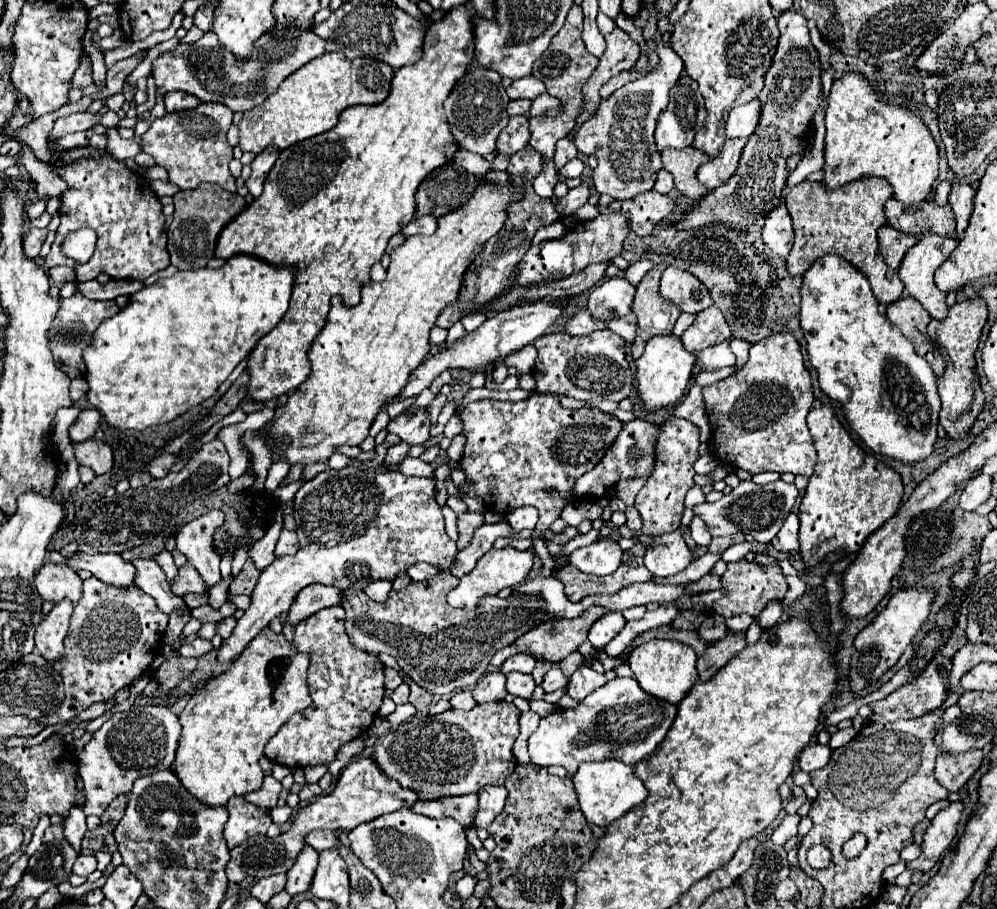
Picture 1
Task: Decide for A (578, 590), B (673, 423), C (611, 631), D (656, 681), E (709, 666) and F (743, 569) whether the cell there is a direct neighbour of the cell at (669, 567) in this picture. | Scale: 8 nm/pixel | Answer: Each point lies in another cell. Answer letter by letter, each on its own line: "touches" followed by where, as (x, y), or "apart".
A: touches (647, 569)
B: touches (667, 533)
C: apart
D: apart
E: apart
F: apart

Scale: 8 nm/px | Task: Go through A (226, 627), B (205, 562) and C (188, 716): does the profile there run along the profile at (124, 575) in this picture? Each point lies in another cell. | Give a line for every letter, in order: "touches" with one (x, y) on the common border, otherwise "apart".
A: apart
B: apart
C: apart

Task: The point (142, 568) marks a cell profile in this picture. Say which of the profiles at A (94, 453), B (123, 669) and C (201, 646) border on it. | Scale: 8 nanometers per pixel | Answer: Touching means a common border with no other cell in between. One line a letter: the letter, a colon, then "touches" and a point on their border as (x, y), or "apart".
A: apart
B: touches (152, 597)
C: apart

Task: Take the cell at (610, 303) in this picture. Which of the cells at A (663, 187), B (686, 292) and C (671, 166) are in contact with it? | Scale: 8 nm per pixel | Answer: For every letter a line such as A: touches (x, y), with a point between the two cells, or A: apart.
A: apart
B: apart
C: apart

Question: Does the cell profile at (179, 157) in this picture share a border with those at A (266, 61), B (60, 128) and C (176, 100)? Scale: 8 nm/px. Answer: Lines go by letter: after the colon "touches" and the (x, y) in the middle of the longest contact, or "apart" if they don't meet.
A: touches (220, 103)
B: apart
C: touches (183, 109)

